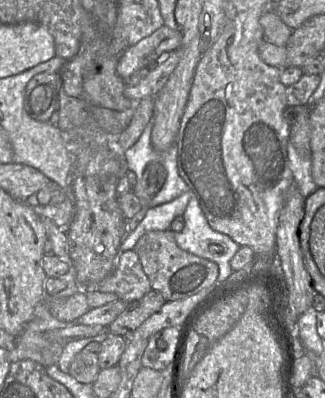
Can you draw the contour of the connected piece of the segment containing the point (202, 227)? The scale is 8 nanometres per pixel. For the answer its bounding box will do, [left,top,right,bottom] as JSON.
[172,195,240,284]

